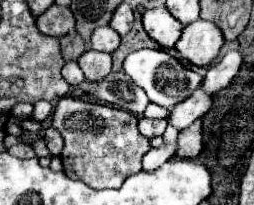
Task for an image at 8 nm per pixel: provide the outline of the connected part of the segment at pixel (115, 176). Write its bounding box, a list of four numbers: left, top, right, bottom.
[52,97,150,189]

